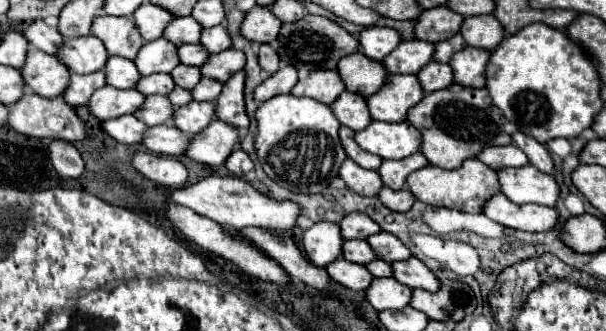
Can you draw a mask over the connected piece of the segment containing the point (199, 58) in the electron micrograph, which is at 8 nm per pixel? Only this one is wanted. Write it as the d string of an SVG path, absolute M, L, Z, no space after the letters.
M202 43L182 45L182 47L178 47L178 55L180 55L180 63L198 65L198 67L202 67L202 63L206 63L206 59L210 57L210 53L206 51L206 47Z

